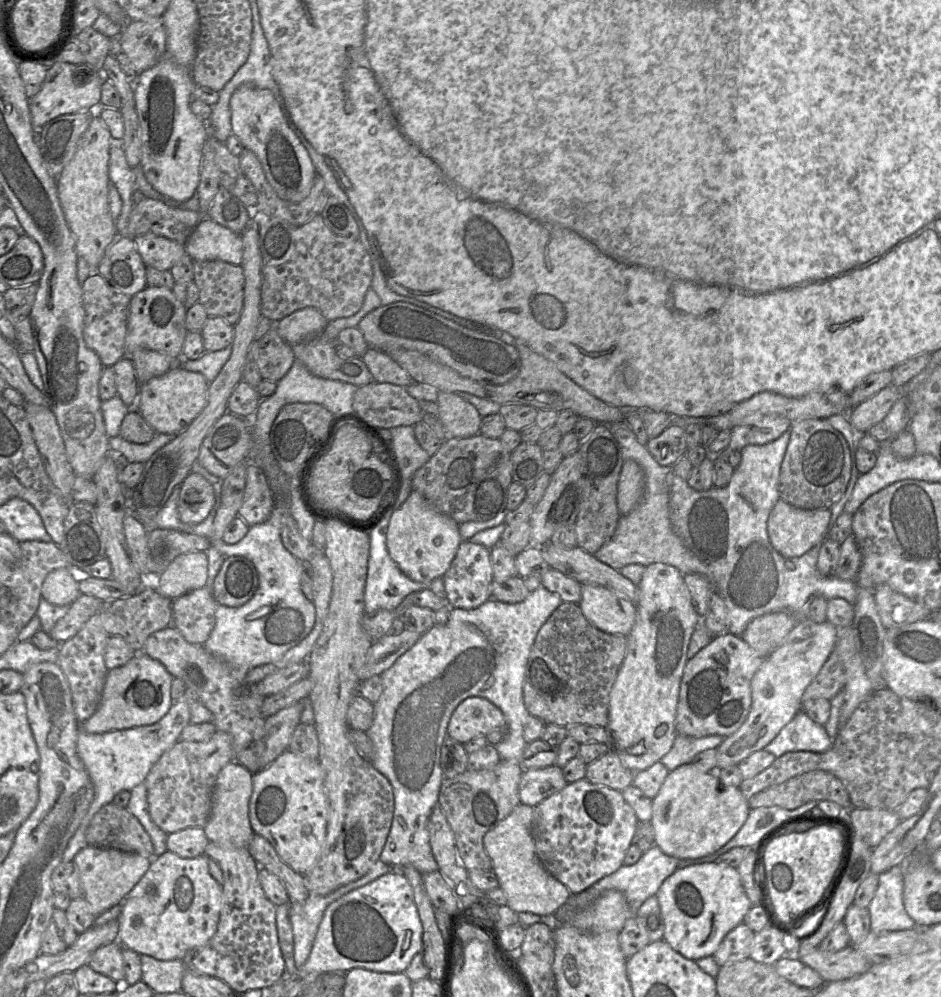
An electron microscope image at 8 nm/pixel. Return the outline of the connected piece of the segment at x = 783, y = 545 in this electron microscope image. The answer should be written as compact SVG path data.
M779 499L770 512L767 522L770 542L783 557L800 557L825 539L830 527L830 519L829 509L800 509Z

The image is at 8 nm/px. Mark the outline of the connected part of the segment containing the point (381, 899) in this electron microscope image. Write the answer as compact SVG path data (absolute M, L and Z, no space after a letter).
M391 870L385 875L377 878L376 880L354 889L347 894L343 895L339 899L332 902L325 910L322 921L319 925L313 947L311 949L310 955L304 965L298 968L298 978L310 979L310 977L316 977L321 973L326 972L340 972L346 973L353 968L364 968L367 970L375 972L388 972L388 973L398 973L404 972L410 965L413 957L422 952L423 950L423 926L420 921L418 914L418 909L414 901L414 892L411 884L407 878L403 875L400 870Z

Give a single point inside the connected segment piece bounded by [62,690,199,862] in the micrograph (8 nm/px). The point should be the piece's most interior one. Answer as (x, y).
(118, 760)

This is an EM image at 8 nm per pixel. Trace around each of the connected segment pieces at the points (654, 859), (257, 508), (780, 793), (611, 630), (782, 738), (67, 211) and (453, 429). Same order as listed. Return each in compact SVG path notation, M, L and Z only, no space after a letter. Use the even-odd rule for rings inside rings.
M653 846L642 854L637 863L631 866L622 865L614 873L602 878L578 894L572 894L566 901L566 906L584 909L592 904L601 893L608 890L618 890L626 898L630 912L636 917L636 912L643 902L650 896L656 895L665 879L678 869L679 859L666 855L658 846Z
M247 463L246 484L239 517L250 527L265 522L274 508L274 495L258 466Z
M815 770L769 787L749 799L750 809L780 806L794 810L810 801L828 800L842 809L854 808L842 782L833 774Z
M581 585L578 605L593 626L608 634L627 637L636 622L636 604L601 586Z
M800 710L779 734L764 748L777 758L787 752L826 752L833 745L823 725L814 722Z
M95 116L82 135L77 150L56 180L58 198L65 220L76 238L76 252L96 271L106 248L117 238L116 221L111 217L108 204L109 157L114 142L100 116Z
M440 391L436 403L447 437L468 438L480 433L481 415L460 395Z

